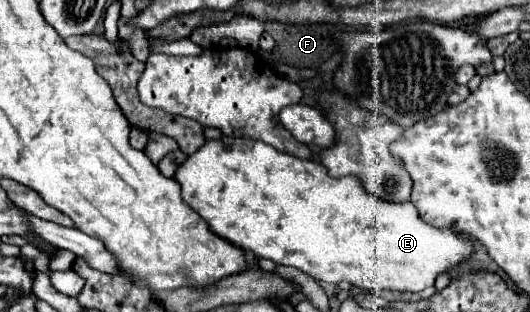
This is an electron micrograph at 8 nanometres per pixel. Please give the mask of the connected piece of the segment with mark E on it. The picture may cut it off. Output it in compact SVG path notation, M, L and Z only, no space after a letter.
M224 138L206 140L204 146L178 166L174 178L182 186L182 200L208 222L214 234L254 252L256 258L268 258L280 266L294 266L318 282L338 284L346 280L366 290L420 292L432 286L438 274L470 260L472 254L470 240L464 240L452 230L428 226L420 220L412 202L384 202L368 194L358 178L332 178L320 162L278 152L252 138L228 138L228 144Z

